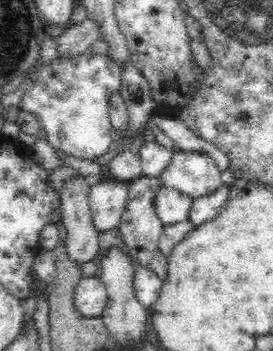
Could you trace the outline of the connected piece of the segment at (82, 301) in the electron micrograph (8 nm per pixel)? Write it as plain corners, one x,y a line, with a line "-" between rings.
81,277
74,292
74,305
85,317
99,317
104,311
108,294
100,277

